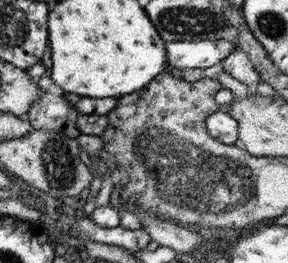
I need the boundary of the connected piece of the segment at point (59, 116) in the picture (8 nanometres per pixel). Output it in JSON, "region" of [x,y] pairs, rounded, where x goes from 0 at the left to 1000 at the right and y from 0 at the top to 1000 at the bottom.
{"region":[[[160,346],[135,376],[104,395],[87,452],[111,494],[170,494],[236,521],[271,521],[281,506],[264,490],[264,449],[278,433],[219,365],[184,365]]]}

